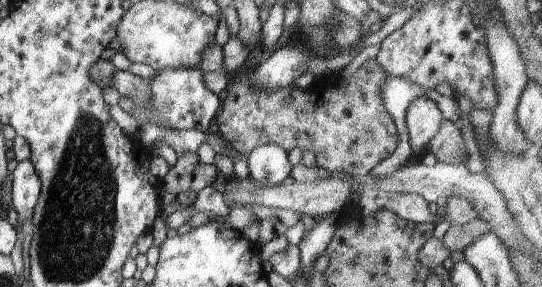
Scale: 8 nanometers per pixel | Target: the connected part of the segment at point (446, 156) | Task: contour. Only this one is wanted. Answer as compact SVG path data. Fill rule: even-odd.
M447 119L442 120L439 130L428 143L427 148L435 154L439 162L458 165L459 163L466 164L469 159L460 127Z

